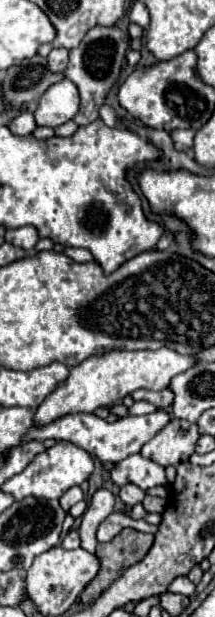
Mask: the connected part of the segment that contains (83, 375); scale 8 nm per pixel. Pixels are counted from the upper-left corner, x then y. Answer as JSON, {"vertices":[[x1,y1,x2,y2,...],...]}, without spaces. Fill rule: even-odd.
{"vertices":[[169,348,155,350,111,350,103,356,91,356,81,364,73,366,67,380,59,382,59,386,45,398,41,406,33,412,35,426,47,426,61,416,67,414,89,414,97,408,109,408,119,404,125,396,133,390,147,388,147,390,163,390,169,386,171,378,185,372,195,364,193,356,181,356]]}

